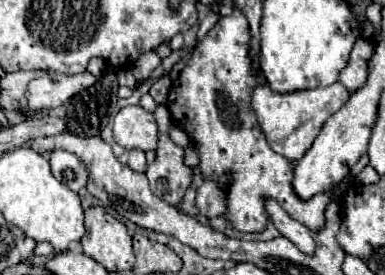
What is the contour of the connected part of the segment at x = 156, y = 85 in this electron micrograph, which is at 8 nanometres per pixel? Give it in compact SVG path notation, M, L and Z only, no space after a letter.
M163 74L161 78L157 78L157 80L151 84L149 94L153 96L153 100L155 100L157 104L165 104L165 100L167 100L167 92L169 92L169 86L171 86L171 78L169 78L169 74Z

